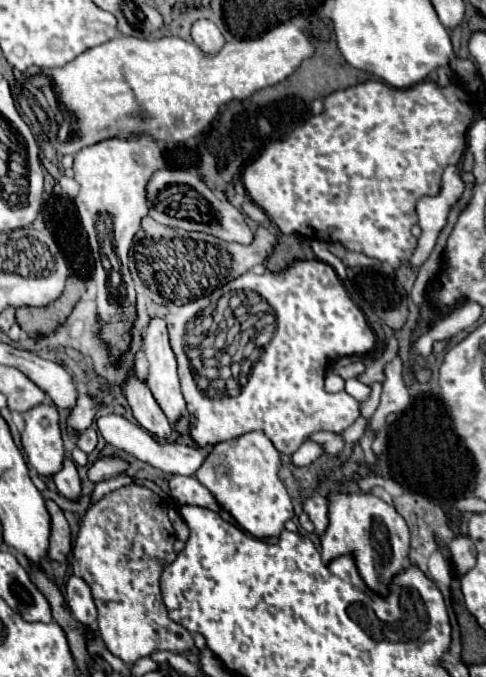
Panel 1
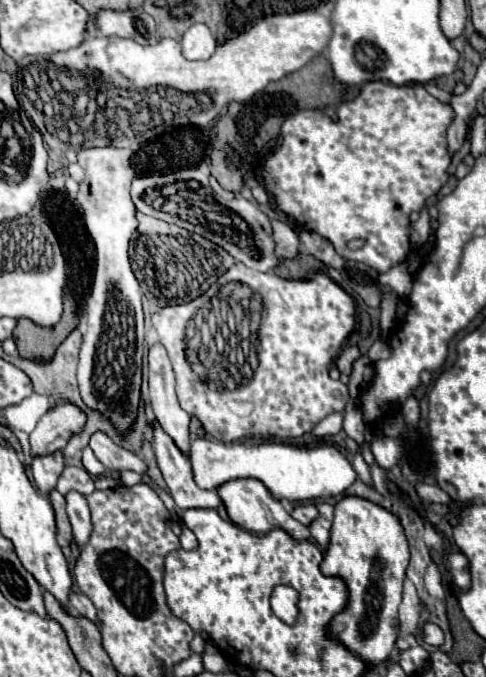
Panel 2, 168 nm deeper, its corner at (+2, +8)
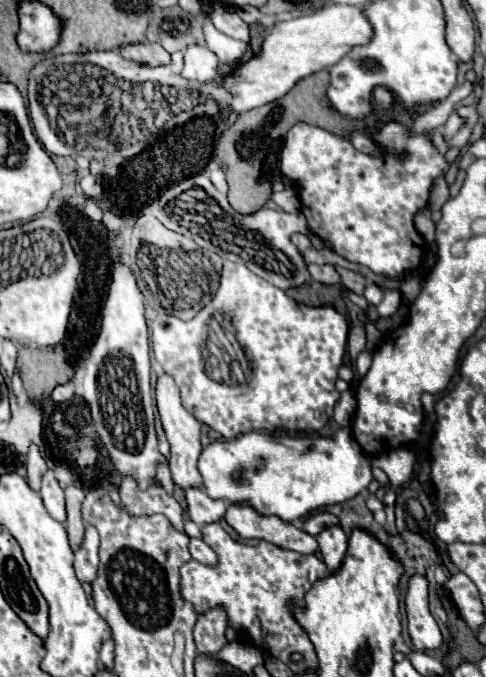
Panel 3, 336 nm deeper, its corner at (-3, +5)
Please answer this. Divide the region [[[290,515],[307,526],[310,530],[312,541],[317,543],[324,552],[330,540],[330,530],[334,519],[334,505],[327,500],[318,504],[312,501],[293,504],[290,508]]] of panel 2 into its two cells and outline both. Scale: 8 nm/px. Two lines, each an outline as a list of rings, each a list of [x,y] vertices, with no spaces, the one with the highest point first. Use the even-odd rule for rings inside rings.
[[[327,500],[320,501],[316,504],[318,516],[312,520],[308,526],[312,541],[317,543],[324,552],[327,549],[328,540],[330,540],[330,530],[334,519],[334,505],[328,503]]]
[[[304,501],[293,504],[290,508],[290,515],[294,520],[308,527],[311,525],[312,520],[315,520],[315,517],[318,516],[318,511],[315,503],[312,503],[312,501]]]

